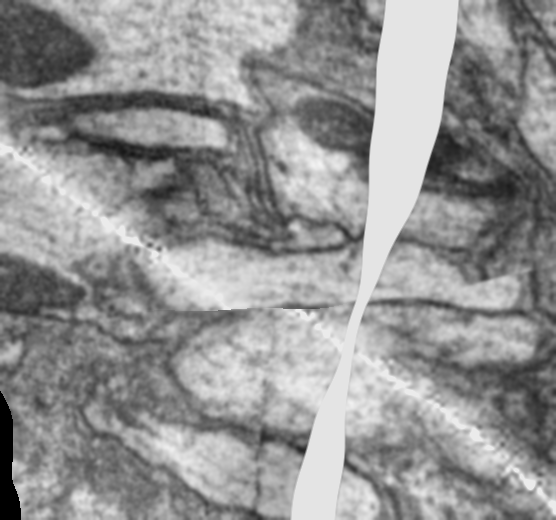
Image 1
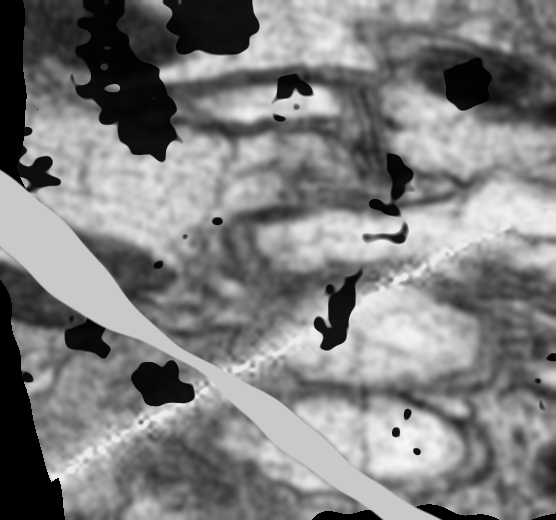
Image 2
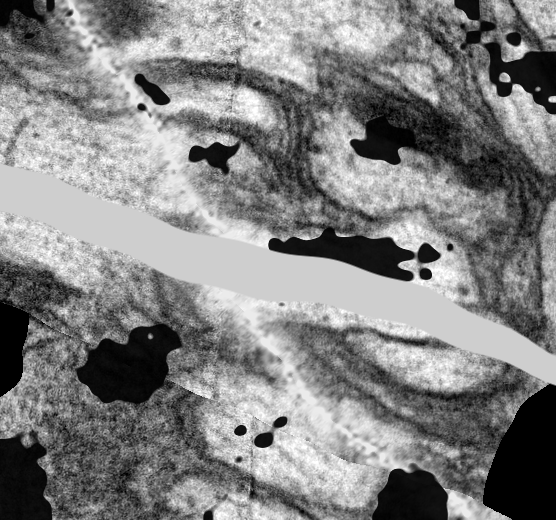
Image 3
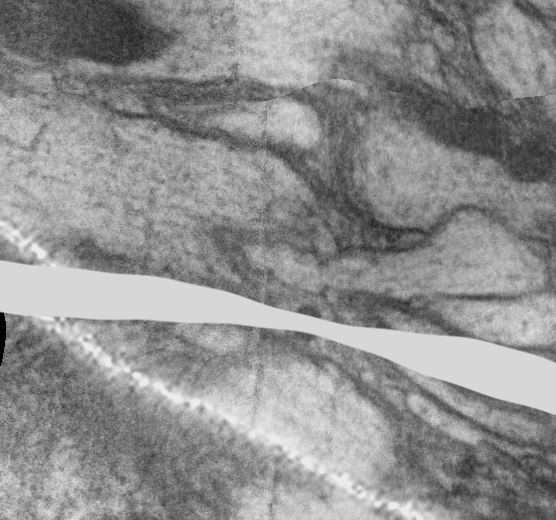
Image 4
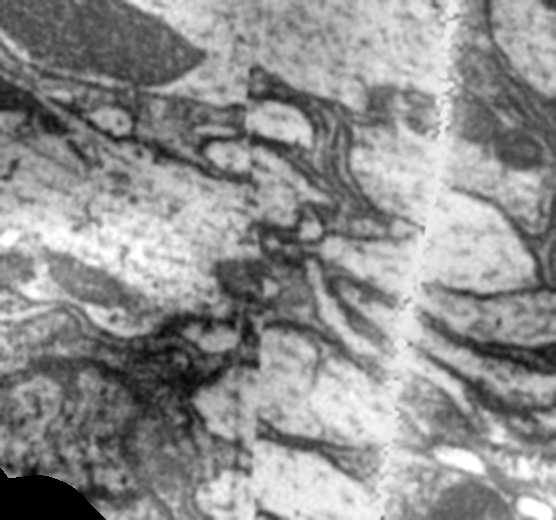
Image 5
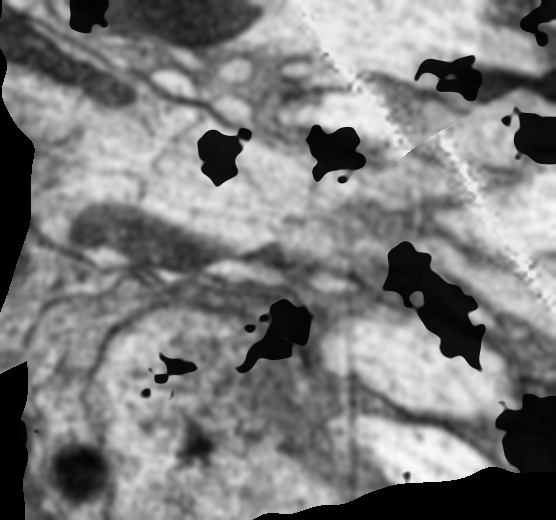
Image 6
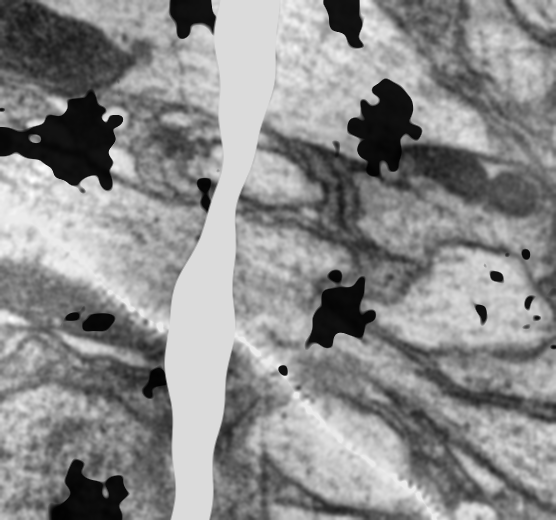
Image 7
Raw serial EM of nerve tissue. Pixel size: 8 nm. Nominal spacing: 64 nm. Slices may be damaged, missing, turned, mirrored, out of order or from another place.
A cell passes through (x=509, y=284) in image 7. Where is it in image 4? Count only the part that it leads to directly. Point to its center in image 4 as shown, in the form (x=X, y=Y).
(x=469, y=255)

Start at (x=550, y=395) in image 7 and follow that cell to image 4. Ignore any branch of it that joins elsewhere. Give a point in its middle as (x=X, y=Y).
(x=544, y=318)

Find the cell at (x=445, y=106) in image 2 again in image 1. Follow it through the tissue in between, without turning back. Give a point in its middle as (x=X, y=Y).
(x=325, y=155)

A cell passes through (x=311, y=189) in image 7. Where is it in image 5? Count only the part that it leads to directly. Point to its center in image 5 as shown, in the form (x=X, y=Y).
(x=270, y=119)

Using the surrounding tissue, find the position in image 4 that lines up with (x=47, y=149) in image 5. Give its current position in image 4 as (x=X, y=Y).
(x=64, y=129)

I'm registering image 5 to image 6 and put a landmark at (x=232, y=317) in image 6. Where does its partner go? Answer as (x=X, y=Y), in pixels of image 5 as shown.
(x=122, y=371)

